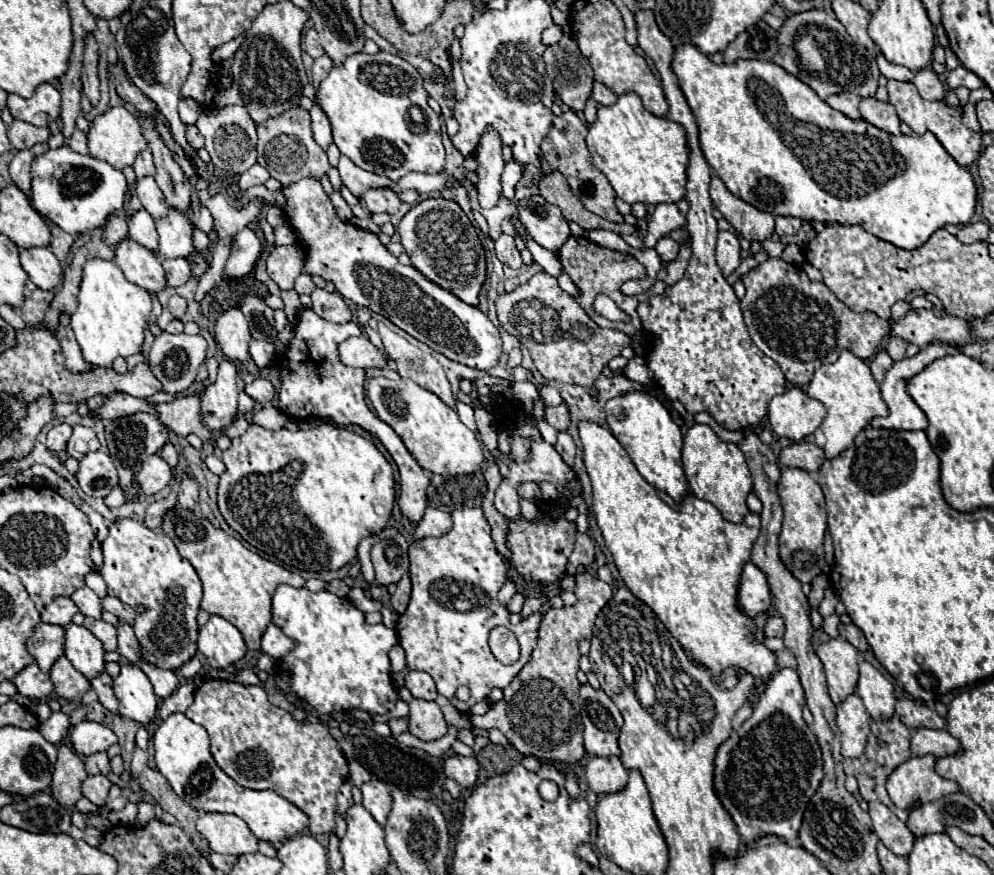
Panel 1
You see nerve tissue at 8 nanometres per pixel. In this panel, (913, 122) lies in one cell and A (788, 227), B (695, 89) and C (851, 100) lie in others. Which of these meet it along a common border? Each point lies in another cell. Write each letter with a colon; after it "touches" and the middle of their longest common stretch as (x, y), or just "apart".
A: apart
B: touches (942, 147)
C: apart

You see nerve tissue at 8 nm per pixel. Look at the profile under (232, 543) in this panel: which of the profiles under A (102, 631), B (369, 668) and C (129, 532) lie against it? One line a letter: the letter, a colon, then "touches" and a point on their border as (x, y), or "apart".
A: apart
B: touches (274, 592)
C: touches (188, 561)

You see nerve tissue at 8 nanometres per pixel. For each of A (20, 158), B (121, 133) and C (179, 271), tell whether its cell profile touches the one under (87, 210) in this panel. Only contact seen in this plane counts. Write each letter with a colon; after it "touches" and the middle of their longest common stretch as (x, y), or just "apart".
A: touches (30, 168)
B: touches (104, 161)
C: apart

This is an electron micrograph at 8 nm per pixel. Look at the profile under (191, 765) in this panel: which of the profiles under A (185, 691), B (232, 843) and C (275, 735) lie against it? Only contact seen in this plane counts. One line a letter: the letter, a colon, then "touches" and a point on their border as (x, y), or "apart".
A: touches (172, 713)
B: touches (238, 817)
C: touches (239, 783)

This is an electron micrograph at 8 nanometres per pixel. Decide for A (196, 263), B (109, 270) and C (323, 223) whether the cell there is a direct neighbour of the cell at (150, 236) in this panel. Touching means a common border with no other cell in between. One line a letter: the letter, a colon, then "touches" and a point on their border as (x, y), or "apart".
A: apart
B: apart
C: apart

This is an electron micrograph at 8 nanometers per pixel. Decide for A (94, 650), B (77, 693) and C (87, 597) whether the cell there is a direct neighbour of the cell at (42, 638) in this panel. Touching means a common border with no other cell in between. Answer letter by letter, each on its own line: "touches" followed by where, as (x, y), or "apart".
A: touches (64, 641)
B: touches (54, 662)
C: apart

